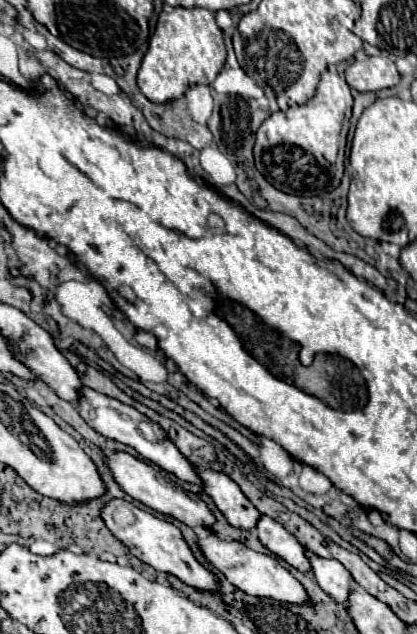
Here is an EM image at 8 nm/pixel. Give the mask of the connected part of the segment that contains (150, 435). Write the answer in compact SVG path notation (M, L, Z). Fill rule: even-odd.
M83 387L83 395L81 395L81 401L79 401L79 413L103 437L119 441L123 445L129 445L141 457L145 457L151 463L159 465L161 469L173 473L181 481L189 481L189 483L201 485L201 477L199 477L195 465L173 445L173 441L169 441L169 437L165 435L165 431L157 423L149 421L137 409L133 409L133 407L129 407L129 405L113 399L113 397L105 397L105 395L89 389L89 387Z

